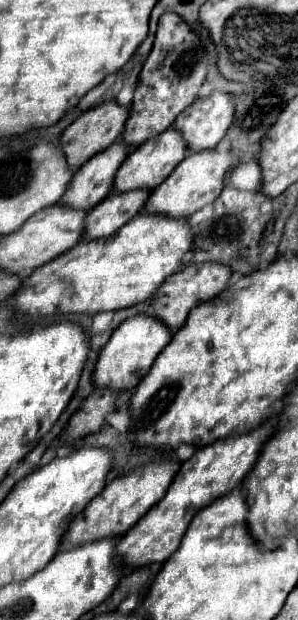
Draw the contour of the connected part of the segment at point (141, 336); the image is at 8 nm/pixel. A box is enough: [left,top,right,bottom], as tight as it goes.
[94,313,174,389]

